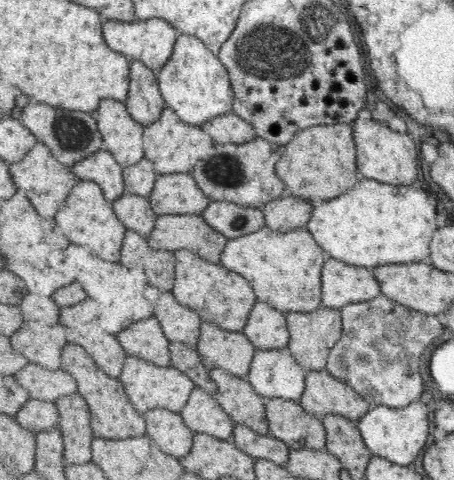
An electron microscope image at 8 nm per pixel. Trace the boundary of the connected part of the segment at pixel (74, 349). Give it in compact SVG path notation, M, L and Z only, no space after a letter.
M67 342L61 351L61 368L70 373L77 382L77 392L84 397L91 412L91 428L94 436L106 439L126 439L147 435L146 419L132 406L124 392L122 381L104 373L79 344Z

